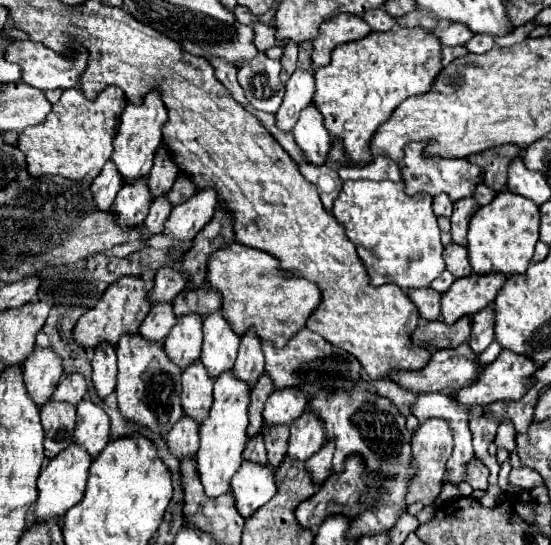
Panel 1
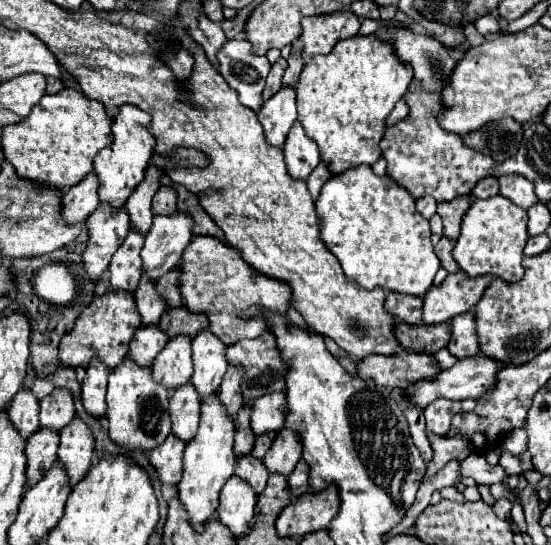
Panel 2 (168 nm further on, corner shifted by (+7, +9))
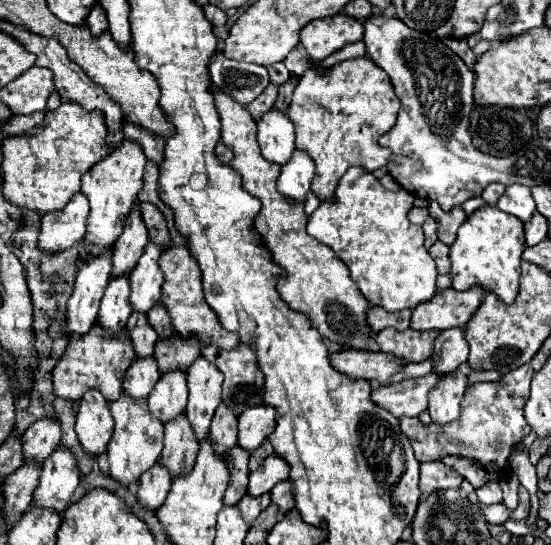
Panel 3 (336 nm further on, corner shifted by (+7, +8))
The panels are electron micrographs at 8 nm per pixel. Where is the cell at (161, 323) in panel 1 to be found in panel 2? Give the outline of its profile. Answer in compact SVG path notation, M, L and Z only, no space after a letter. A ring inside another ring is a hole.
M153 323L149 327L141 325L137 327L137 335L133 337L133 343L129 345L129 355L135 363L141 365L151 365L151 361L155 359L155 355L161 351L161 347L167 343L167 335L165 331L161 331L159 323Z

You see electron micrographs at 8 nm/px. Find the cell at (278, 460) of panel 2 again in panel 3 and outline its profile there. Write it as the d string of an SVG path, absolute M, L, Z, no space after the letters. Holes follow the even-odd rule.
M273 454L261 464L259 470L249 474L247 494L255 496L255 498L261 494L267 494L267 492L271 492L271 488L277 482L287 480L287 476L289 476L289 464L285 464L285 460L281 460L279 456Z

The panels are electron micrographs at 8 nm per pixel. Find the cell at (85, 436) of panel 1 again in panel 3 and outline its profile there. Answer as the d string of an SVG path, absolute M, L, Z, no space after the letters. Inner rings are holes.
M57 448L41 466L41 484L37 484L37 492L33 492L33 504L39 504L37 508L63 512L77 486L79 468L73 454Z

